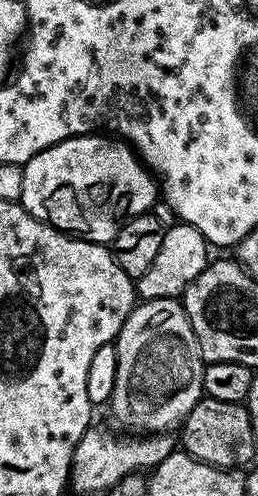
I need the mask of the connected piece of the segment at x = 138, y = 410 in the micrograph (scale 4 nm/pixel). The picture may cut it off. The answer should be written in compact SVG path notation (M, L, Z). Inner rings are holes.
M180 299L171 300L146 300L138 303L133 309L133 313L125 319L125 324L121 327L121 332L116 338L117 346L117 373L115 374L115 390L108 402L108 411L113 411L113 416L125 428L130 428L133 434L165 434L176 429L187 418L189 411L193 409L203 398L205 387L203 386L203 374L205 373L206 362L201 357L201 347L195 338L195 330L185 313L185 305Z

